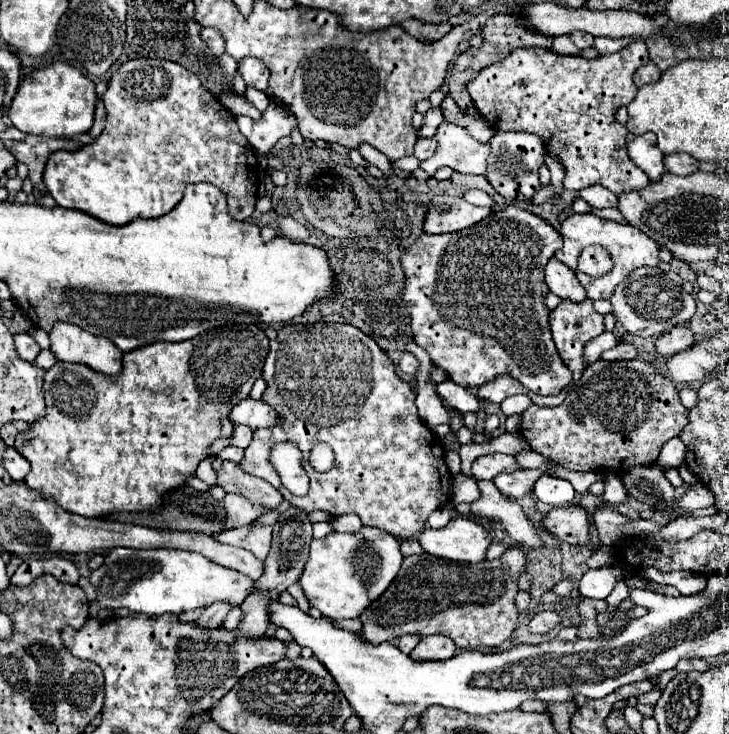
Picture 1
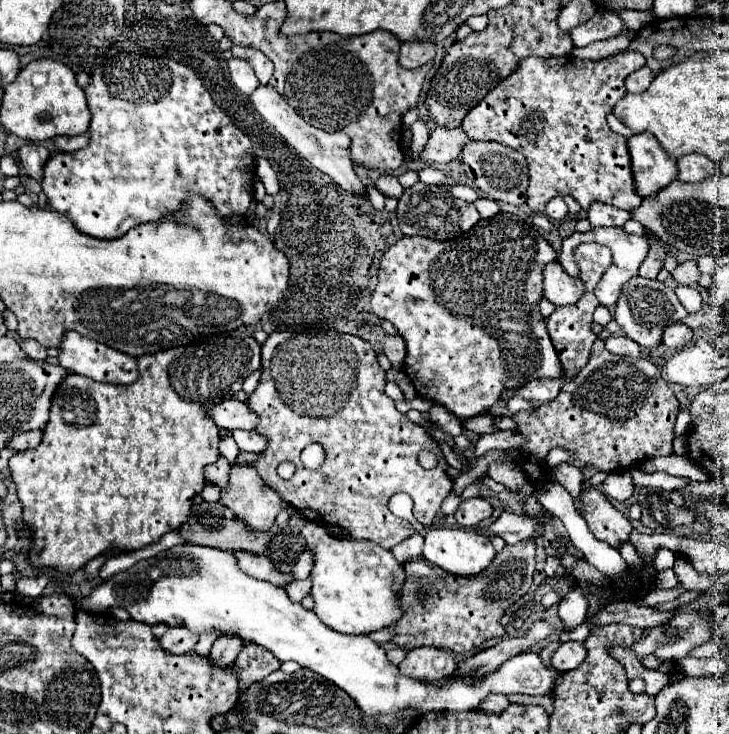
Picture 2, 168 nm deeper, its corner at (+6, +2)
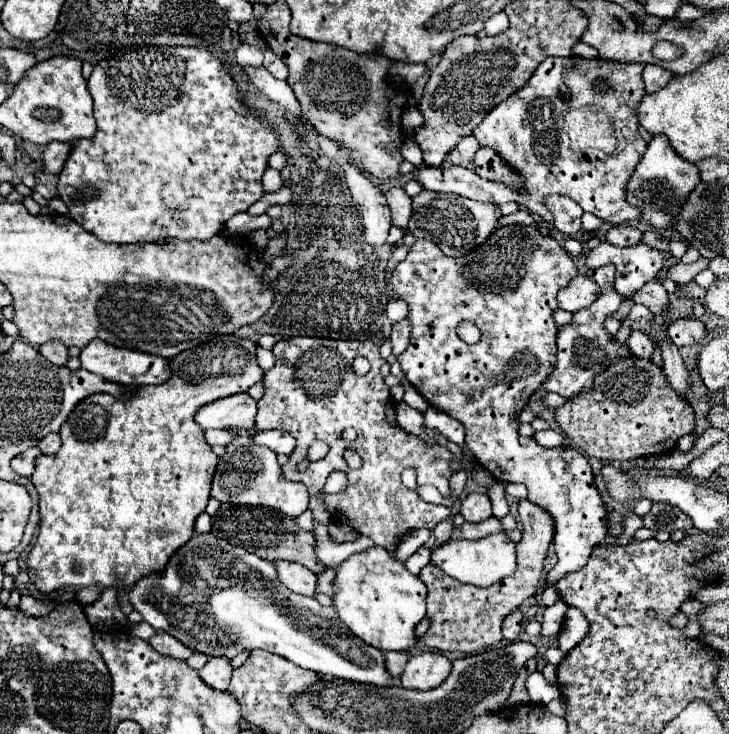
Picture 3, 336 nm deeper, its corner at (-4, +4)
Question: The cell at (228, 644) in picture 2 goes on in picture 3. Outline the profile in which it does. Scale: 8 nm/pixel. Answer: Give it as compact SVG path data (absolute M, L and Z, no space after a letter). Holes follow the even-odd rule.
M214 656L206 662L206 666L200 670L200 676L206 684L210 684L212 688L218 690L226 690L230 684L230 676L232 676L232 660L226 656Z

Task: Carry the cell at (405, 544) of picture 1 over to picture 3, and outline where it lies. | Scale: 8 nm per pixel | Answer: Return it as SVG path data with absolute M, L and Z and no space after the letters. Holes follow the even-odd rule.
M420 546L420 548L406 560L406 568L408 568L412 574L418 574L428 562L430 562L430 548L428 548L428 546Z

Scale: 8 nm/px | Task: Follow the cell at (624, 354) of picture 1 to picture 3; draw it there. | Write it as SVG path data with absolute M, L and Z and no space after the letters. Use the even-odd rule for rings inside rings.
M636 330L630 334L628 338L628 348L634 356L644 356L644 358L650 358L652 352L656 350L654 348L654 340L650 340L642 330Z

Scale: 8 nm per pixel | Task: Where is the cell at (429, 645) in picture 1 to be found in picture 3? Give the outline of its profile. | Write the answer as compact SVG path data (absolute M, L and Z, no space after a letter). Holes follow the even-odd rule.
M420 652L408 660L406 670L400 676L400 684L404 688L430 690L442 684L448 678L450 670L452 660L442 652Z

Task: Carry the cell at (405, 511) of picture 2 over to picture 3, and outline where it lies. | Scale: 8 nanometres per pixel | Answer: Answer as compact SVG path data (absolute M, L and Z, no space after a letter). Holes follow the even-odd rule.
M421 528L412 531L404 537L404 540L400 542L398 550L394 553L397 560L400 560L403 564L405 561L414 553L420 546L425 545L425 543L430 538L431 531L426 528Z

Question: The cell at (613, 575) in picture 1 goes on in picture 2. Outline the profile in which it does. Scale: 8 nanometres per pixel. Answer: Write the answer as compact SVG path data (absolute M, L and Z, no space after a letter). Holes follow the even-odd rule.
M574 588L558 604L562 630L574 630L576 626L580 626L586 620L586 612L588 612L588 598L584 592Z

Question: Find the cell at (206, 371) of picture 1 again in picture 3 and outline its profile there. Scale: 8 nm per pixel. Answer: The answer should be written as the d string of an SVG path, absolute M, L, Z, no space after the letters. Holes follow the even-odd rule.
M234 334L216 336L210 342L204 342L204 344L198 344L196 348L192 348L192 350L180 352L178 356L170 358L170 370L172 372L184 372L184 378L178 376L178 374L172 374L160 386L136 388L134 394L128 396L128 398L116 398L112 394L104 394L104 392L86 396L86 400L76 404L76 408L70 412L68 420L60 428L62 446L60 446L58 454L56 456L38 456L34 460L36 470L32 474L32 484L36 486L36 490L40 494L40 528L38 528L36 544L28 552L28 574L30 574L30 582L38 590L42 590L46 594L54 592L54 590L84 588L84 586L100 586L102 590L106 590L108 586L114 586L116 582L120 584L120 588L128 588L138 578L142 578L144 574L162 570L166 566L168 558L182 544L186 544L194 536L194 522L196 522L196 516L206 510L206 504L208 504L208 498L210 498L210 482L212 482L212 476L214 476L214 470L216 470L216 464L218 464L218 456L212 452L212 446L206 444L204 430L196 424L194 416L208 402L226 398L230 394L246 392L252 384L256 384L264 378L264 372L258 366L258 360L256 360L256 342L252 342L248 338L238 338Z

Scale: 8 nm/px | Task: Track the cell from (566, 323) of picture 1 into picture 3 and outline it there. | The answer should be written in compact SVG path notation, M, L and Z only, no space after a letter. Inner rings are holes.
M606 264L606 266L600 266L596 270L588 270L586 276L590 278L598 278L598 286L602 288L600 296L596 298L594 304L590 304L588 308L582 308L578 312L572 314L572 322L566 324L566 326L560 326L558 328L558 360L556 360L556 366L554 366L554 372L542 382L542 390L548 390L548 392L558 392L560 396L564 398L570 398L574 394L578 394L582 388L590 386L592 384L592 378L602 372L602 368L610 366L610 362L622 352L622 356L628 350L628 346L622 346L614 340L614 336L610 336L604 328L604 318L612 312L618 310L622 298L618 296L618 292L614 292L614 264Z

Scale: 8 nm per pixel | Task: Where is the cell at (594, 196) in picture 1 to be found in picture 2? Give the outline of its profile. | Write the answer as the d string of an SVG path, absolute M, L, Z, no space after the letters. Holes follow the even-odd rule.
M594 202L586 216L588 216L592 228L598 228L598 226L616 226L616 228L622 228L632 218L630 212L614 208L610 204L602 204L602 202Z

